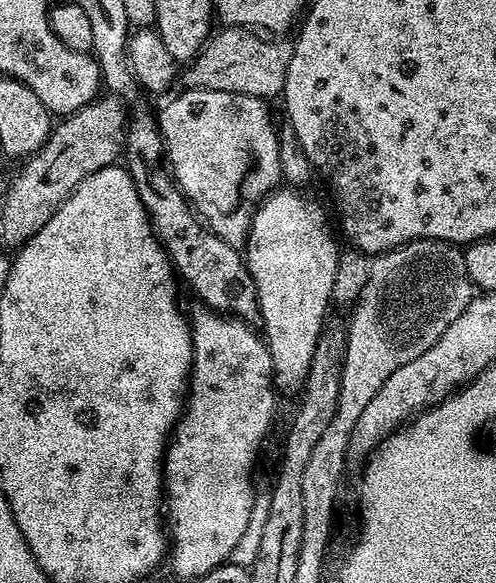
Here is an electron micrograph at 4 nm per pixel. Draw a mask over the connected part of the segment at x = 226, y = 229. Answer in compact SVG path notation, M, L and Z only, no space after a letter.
M186 89L181 93L183 95L176 96L171 103L164 104L162 112L156 115L162 134L165 162L175 183L182 188L182 194L190 200L190 206L210 231L216 233L216 237L228 241L228 245L245 248L254 220L254 210L283 182L279 128L276 123L274 127L274 119L266 108L269 107L267 100L227 91Z

